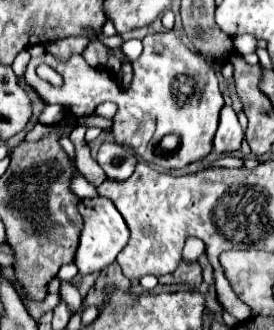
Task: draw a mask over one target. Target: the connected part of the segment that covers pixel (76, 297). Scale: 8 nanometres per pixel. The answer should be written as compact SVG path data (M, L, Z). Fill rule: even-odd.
M60 280L60 290L64 290L64 292L60 292L64 298L66 298L66 302L72 306L72 312L76 312L78 308L80 308L80 304L82 304L82 296L80 296L80 292L78 292L78 288L72 284L72 282L68 282L68 280Z

